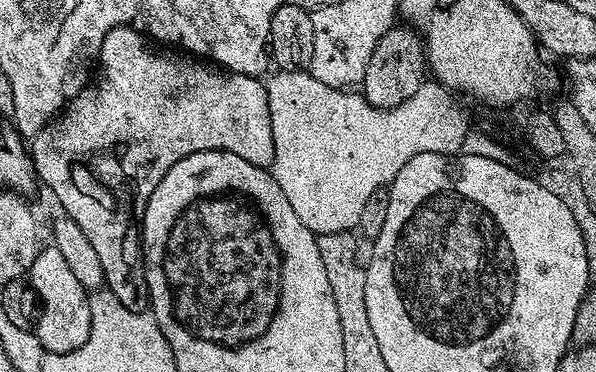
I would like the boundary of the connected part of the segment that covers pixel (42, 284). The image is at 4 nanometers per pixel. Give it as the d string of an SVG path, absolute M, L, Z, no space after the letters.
M56 245L41 247L28 271L28 283L35 290L39 300L39 313L34 332L45 353L64 355L77 351L89 340L93 317L90 314L89 291L87 291Z

